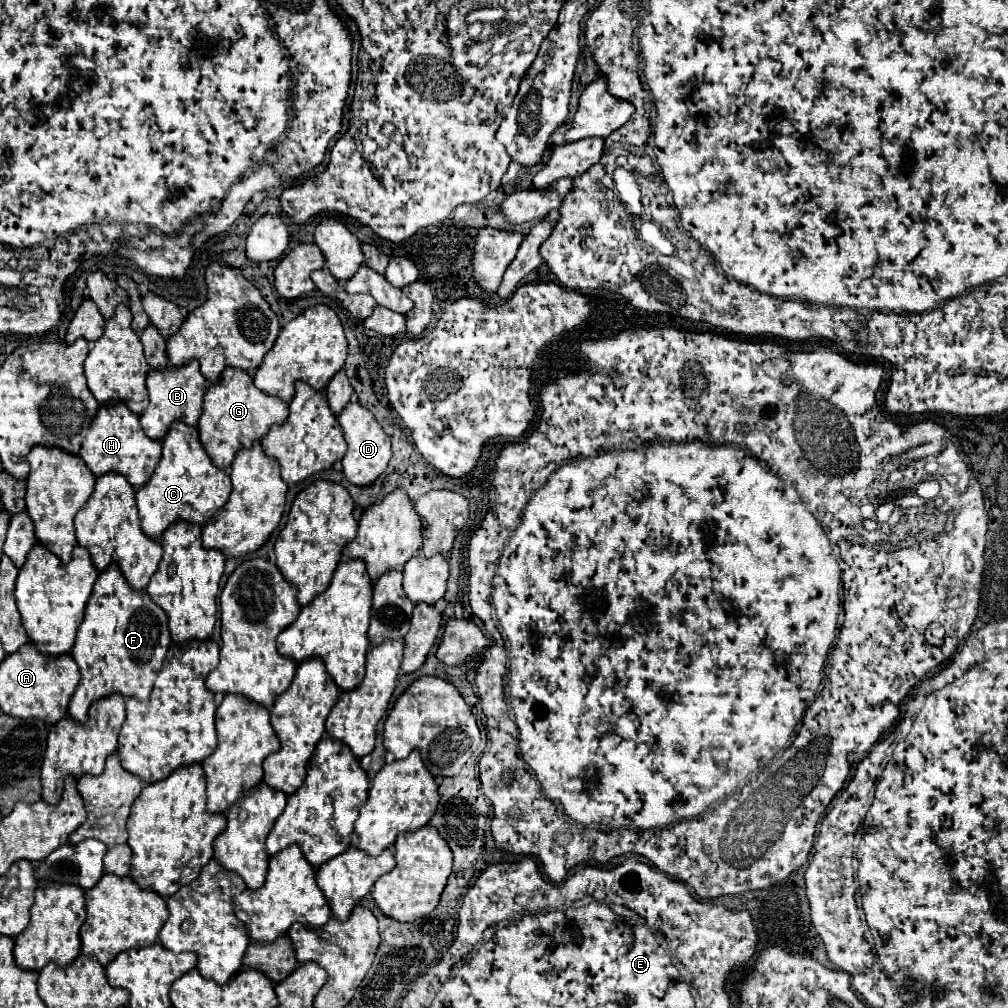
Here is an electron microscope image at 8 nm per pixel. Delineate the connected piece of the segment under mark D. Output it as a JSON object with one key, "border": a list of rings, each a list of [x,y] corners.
{"border":[[[352,400],[344,412],[338,416],[338,424],[344,432],[344,440],[348,444],[348,450],[342,458],[342,472],[346,476],[346,480],[354,486],[366,488],[370,486],[388,466],[390,460],[390,438],[386,436],[386,432],[380,428],[380,424],[376,422],[376,418],[372,416],[372,412],[368,412],[364,406],[360,406],[356,400]]]}

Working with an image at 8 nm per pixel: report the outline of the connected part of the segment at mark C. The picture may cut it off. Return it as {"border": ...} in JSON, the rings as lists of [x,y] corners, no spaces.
{"border":[[[174,422],[162,440],[162,448],[162,458],[152,478],[146,482],[146,486],[136,490],[142,530],[152,540],[160,540],[164,530],[178,520],[204,526],[212,514],[228,502],[230,496],[230,478],[226,472],[210,464],[212,460],[200,444],[198,428],[186,426],[184,422]]]}

